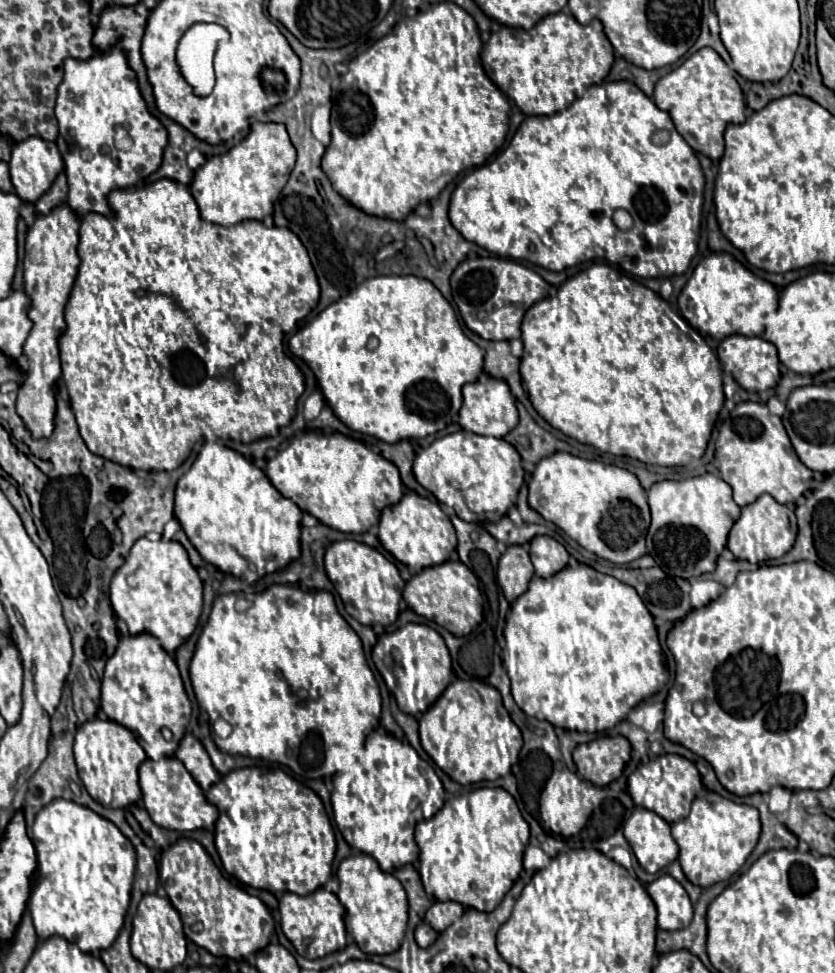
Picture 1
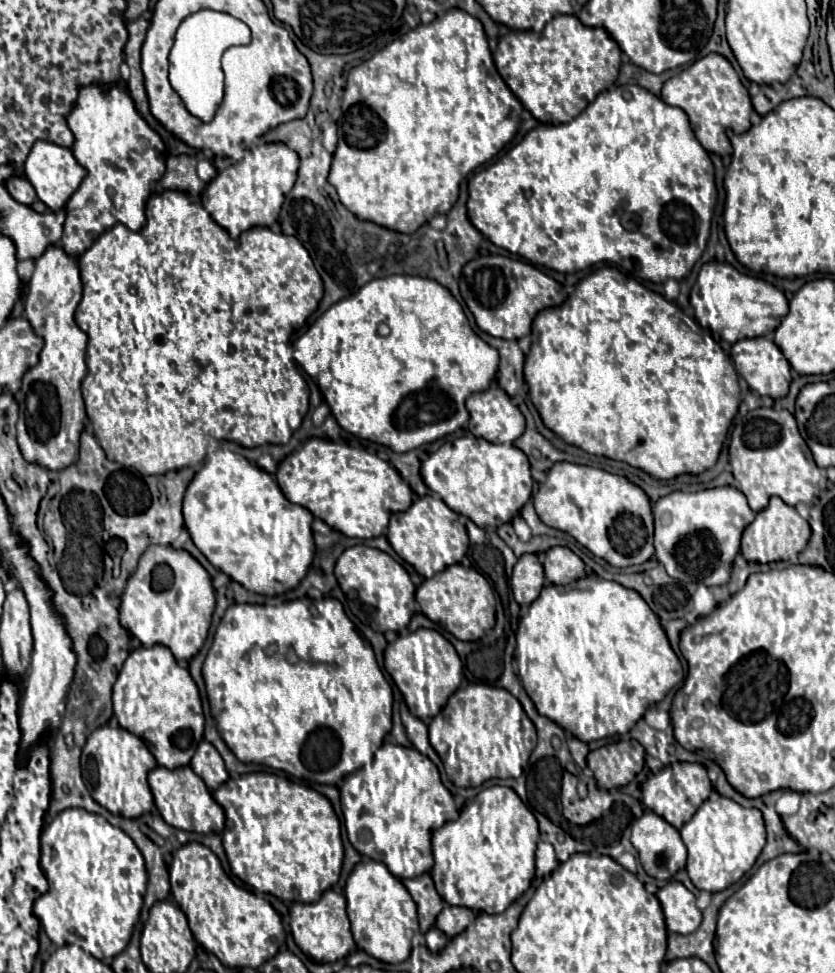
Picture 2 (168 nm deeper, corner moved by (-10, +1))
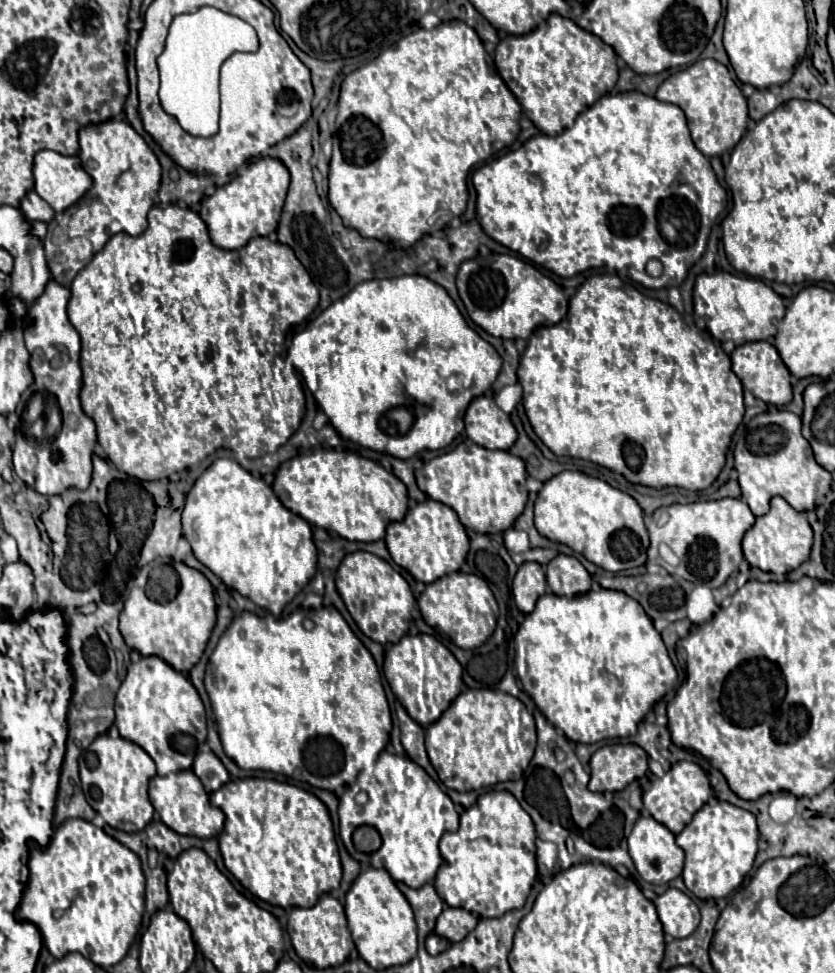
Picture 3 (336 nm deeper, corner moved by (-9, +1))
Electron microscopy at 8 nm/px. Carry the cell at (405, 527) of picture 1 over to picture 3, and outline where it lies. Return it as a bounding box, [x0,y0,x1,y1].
[386,500,468,584]

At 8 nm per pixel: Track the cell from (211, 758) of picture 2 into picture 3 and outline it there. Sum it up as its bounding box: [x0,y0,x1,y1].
[192,748,230,794]

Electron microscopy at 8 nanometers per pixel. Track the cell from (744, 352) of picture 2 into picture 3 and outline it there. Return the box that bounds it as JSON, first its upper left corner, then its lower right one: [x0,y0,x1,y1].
[732,342,792,406]

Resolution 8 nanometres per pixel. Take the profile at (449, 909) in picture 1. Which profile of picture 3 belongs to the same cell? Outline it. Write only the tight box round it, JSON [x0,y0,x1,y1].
[434,906,478,942]

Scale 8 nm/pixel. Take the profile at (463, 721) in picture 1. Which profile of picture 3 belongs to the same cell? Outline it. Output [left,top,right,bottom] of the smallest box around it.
[426,688,536,792]

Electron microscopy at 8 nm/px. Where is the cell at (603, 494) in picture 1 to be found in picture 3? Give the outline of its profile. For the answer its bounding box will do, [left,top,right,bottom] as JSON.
[534,470,648,572]

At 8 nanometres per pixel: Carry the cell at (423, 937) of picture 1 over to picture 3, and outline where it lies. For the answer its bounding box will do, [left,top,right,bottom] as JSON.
[426,932,448,956]

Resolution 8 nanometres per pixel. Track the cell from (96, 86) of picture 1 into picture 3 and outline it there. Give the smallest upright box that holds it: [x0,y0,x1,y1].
[44,118,162,288]

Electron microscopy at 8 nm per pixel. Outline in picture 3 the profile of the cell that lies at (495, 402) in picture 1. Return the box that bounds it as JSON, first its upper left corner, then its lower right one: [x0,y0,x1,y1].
[464,396,518,450]

